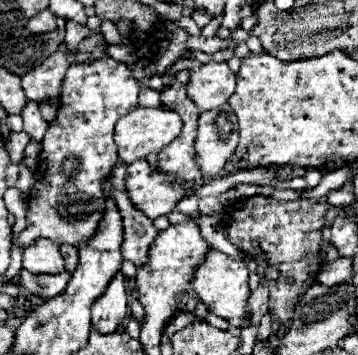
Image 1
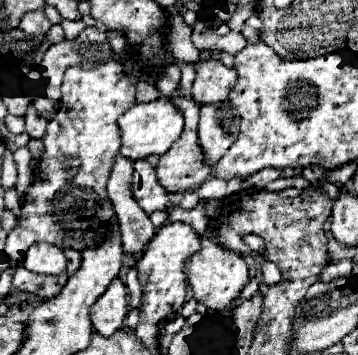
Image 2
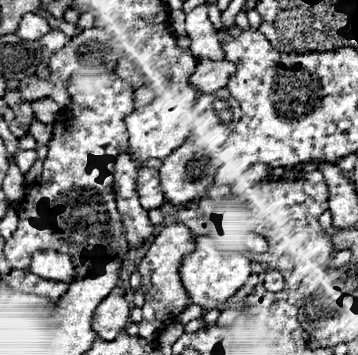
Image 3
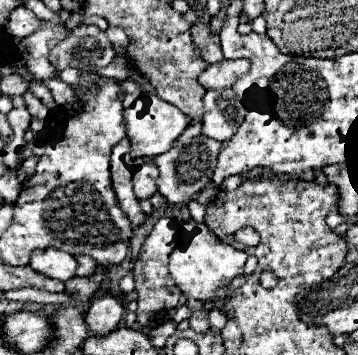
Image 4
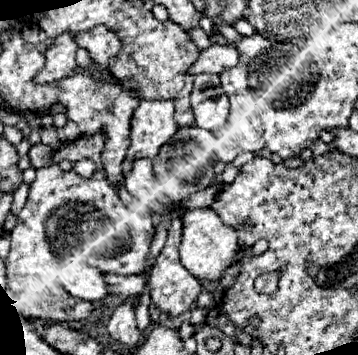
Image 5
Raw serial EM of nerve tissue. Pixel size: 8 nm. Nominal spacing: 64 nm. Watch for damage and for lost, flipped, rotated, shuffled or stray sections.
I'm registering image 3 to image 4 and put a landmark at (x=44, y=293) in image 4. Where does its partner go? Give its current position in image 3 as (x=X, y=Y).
(x=48, y=297)

